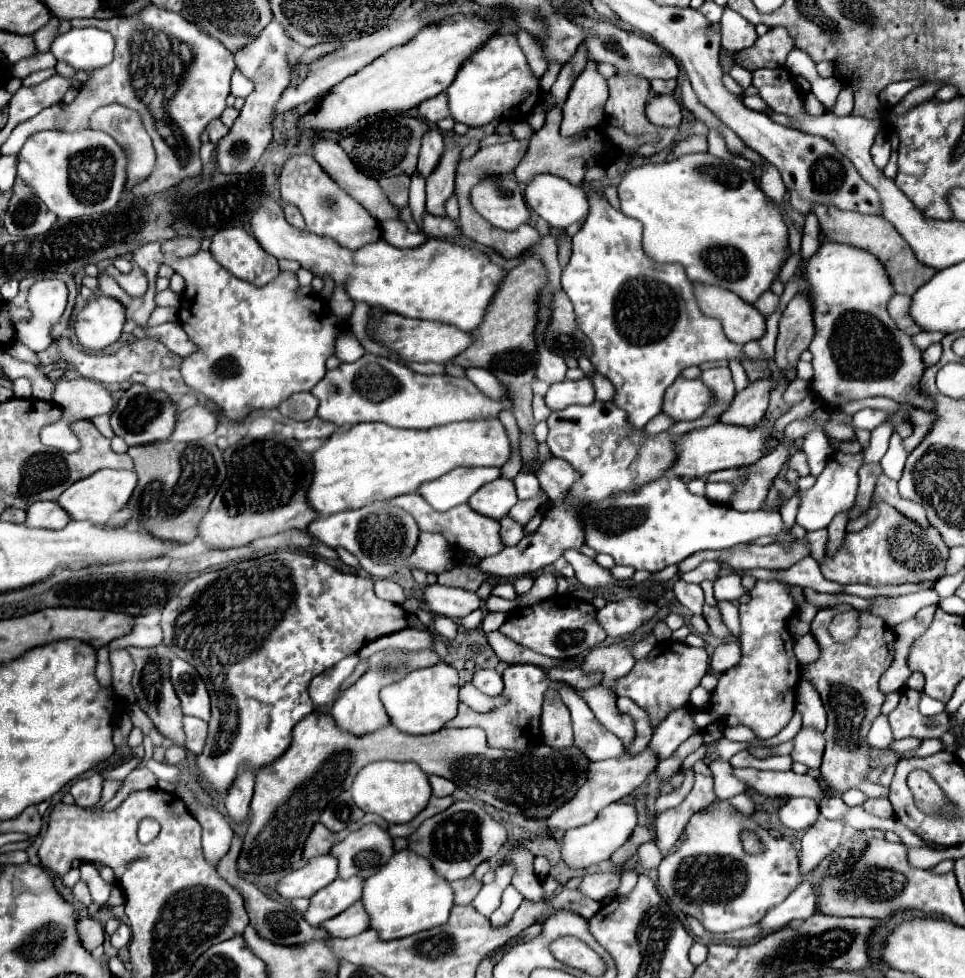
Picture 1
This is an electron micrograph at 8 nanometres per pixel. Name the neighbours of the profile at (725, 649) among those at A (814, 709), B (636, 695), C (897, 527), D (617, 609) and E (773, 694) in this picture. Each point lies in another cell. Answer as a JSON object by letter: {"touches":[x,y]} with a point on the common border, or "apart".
{"A":"apart","B":{"touches":[709,665]},"C":"apart","D":"apart","E":{"touches":[740,658]}}

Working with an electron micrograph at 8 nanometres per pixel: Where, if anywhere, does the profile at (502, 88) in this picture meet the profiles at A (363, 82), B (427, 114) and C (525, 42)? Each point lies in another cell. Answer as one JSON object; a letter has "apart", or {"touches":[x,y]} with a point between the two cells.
{"A":{"touches":[466,59]},"B":{"touches":[447,103]},"C":{"touches":[525,58]}}

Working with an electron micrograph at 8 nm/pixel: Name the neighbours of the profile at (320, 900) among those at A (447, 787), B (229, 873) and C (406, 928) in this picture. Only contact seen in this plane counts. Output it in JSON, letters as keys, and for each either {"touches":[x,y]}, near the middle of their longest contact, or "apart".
{"A":"apart","B":{"touches":[308,922]},"C":{"touches":[362,889]}}

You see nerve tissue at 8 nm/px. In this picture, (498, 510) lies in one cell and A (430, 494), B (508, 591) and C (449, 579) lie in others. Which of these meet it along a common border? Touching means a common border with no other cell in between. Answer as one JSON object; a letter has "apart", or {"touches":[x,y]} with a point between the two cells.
{"A":{"touches":[480,487]},"B":"apart","C":"apart"}

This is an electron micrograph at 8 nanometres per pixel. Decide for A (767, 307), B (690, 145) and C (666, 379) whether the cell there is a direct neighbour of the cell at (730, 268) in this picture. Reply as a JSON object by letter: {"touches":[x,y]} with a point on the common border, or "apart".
{"A":{"touches":[761,296]},"B":{"touches":[686,153]},"C":{"touches":[648,256]}}

